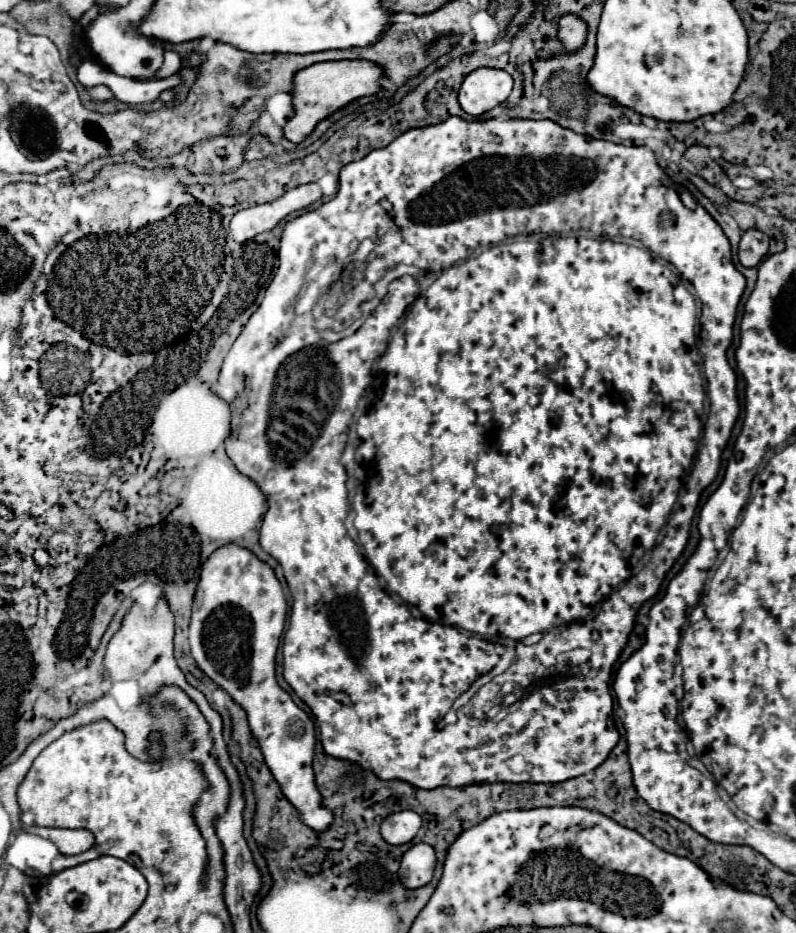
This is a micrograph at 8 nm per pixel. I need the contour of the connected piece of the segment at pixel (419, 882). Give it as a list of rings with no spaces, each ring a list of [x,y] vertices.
[[[416,843],[414,847],[410,847],[404,853],[404,857],[400,861],[398,877],[406,889],[418,889],[418,887],[430,883],[434,865],[436,865],[434,849],[426,843]]]

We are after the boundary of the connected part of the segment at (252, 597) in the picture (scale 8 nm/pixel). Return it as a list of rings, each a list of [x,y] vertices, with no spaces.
[[[226,545],[212,553],[202,565],[188,635],[192,657],[198,667],[246,711],[252,735],[260,743],[264,761],[284,797],[296,809],[302,823],[316,835],[322,835],[330,831],[334,817],[314,781],[314,725],[292,697],[280,689],[274,671],[284,621],[286,599],[280,581],[252,551]]]

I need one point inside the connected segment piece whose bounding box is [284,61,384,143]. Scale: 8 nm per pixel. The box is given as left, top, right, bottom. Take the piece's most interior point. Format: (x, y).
(323, 88)

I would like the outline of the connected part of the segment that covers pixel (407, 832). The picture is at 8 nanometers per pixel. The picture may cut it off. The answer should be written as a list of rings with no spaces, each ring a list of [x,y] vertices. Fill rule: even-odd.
[[[414,811],[392,813],[380,825],[382,839],[386,839],[386,843],[390,845],[404,845],[412,841],[418,829],[420,829],[420,815]]]

